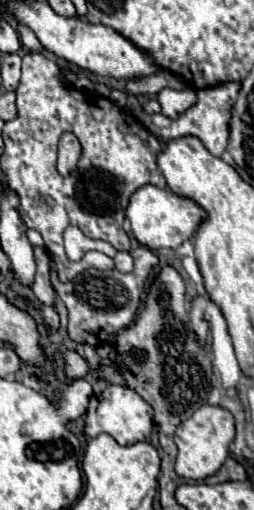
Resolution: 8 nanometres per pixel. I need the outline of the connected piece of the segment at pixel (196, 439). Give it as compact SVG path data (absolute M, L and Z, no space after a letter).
M201 405L185 423L177 427L175 445L177 445L177 463L175 471L185 479L203 481L215 475L229 457L229 445L235 439L235 419L233 415L219 405Z

